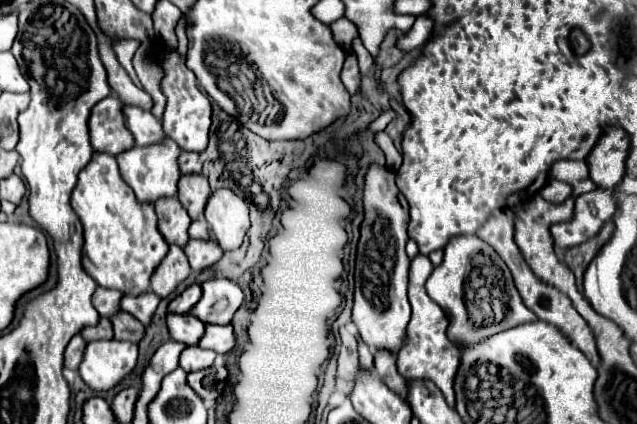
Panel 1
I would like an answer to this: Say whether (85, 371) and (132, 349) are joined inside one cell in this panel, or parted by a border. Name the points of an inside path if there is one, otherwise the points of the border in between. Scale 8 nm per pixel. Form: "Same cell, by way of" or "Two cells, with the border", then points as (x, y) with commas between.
Same cell, by way of (89, 374), (110, 363), (130, 355)

